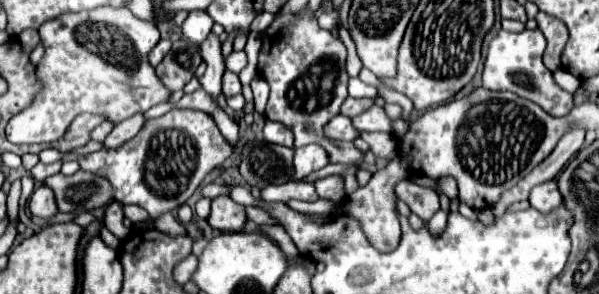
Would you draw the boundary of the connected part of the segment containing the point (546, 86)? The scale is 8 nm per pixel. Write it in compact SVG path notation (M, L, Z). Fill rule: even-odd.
M538 28L536 30L524 30L518 34L500 30L488 46L488 56L486 56L484 74L482 74L482 86L488 90L514 92L526 100L536 102L542 110L546 110L552 116L566 116L574 106L572 94L564 92L554 82L552 72L542 64L544 50L546 50L546 38Z

